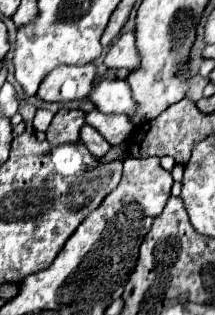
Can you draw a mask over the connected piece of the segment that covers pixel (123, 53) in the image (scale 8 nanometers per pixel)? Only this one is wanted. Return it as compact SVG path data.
M134 32L120 34L120 38L110 46L104 64L108 68L128 68L128 70L134 70L140 64L138 50L134 44Z

